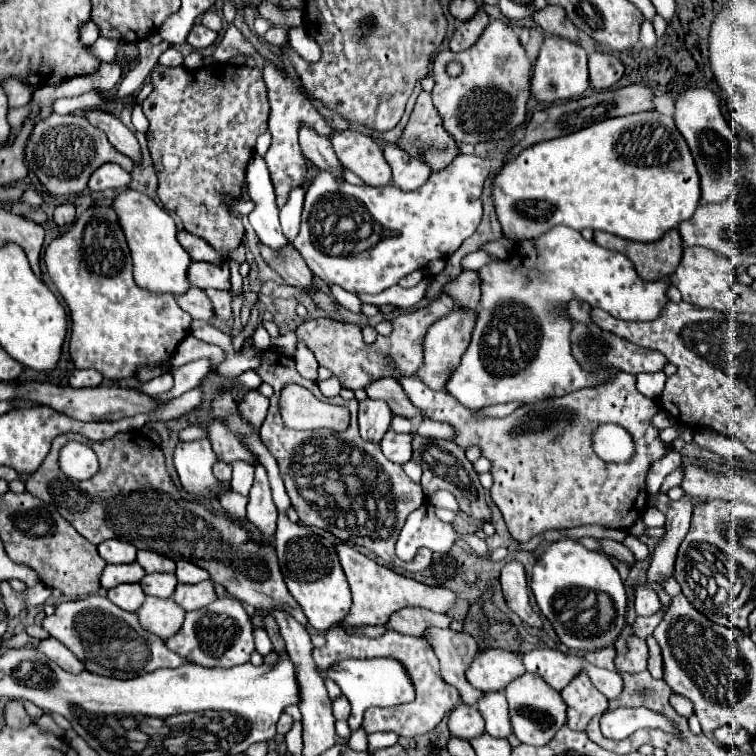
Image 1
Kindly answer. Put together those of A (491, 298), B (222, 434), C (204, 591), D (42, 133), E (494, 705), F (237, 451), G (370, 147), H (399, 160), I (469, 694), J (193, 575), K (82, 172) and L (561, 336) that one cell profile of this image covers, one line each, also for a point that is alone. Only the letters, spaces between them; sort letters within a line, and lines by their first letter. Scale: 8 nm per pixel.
A L
B F
C
D K
E
G
H
I
J

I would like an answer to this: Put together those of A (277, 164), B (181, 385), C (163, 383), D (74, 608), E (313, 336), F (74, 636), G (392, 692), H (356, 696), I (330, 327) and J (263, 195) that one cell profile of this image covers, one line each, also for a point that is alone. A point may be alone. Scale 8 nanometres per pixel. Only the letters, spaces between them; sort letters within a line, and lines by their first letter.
A
B
C
D F
E I
G H
J

